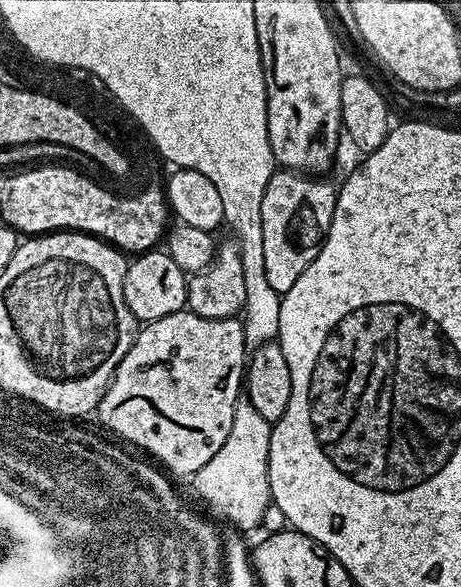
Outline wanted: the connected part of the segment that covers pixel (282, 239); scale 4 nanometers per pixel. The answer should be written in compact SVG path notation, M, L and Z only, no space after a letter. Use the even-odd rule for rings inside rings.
M276 170L261 202L261 238L265 238L265 275L280 294L293 290L297 278L317 258L333 222L336 185L311 174Z

